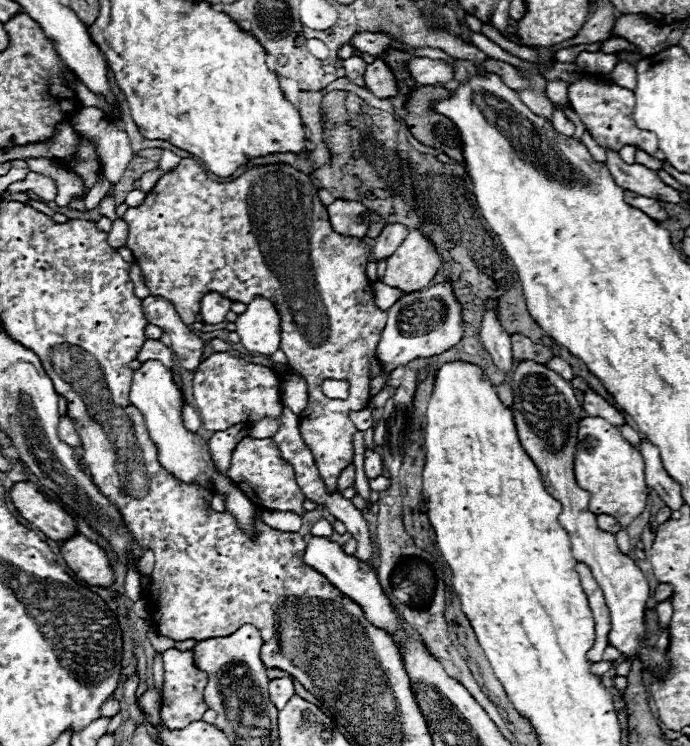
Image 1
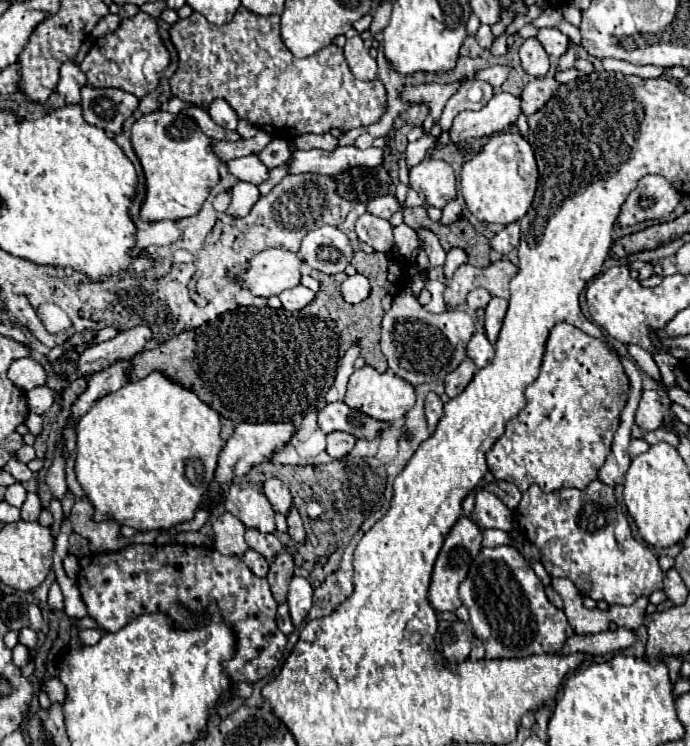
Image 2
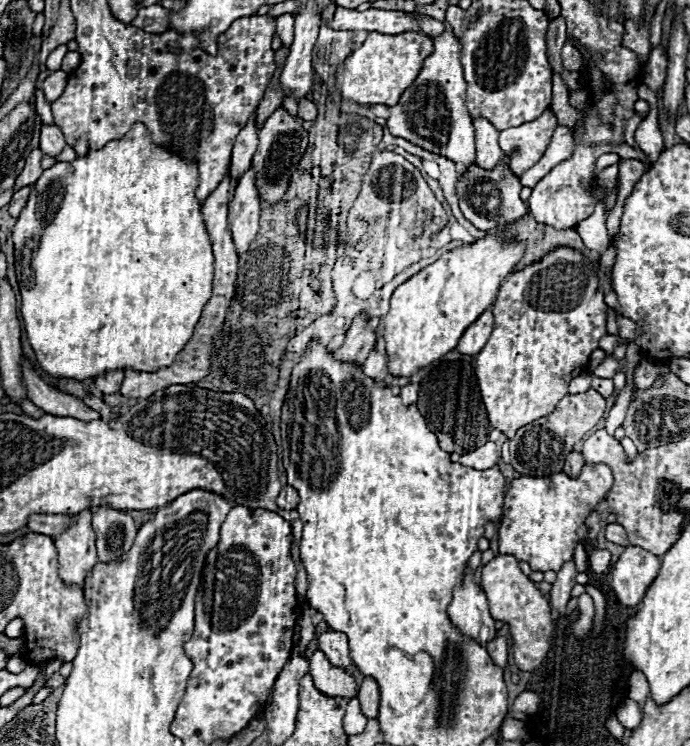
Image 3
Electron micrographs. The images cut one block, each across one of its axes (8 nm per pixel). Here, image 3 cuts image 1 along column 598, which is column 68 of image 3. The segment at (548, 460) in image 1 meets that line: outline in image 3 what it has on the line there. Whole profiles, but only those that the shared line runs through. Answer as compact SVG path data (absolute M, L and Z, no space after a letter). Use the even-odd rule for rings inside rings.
M84 510L74 516L76 524L64 530L54 544L58 548L58 574L66 584L84 588L86 576L98 562L92 530L92 512Z

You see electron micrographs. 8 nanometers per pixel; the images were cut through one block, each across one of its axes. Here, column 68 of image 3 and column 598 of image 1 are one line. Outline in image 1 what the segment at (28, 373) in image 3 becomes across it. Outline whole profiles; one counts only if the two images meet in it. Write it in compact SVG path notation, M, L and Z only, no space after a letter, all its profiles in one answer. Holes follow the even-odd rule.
M588 390L588 392L584 394L582 408L584 408L590 416L600 416L600 418L608 420L608 422L610 422L614 428L618 428L618 430L626 424L624 416L622 416L614 406L610 406L602 396L598 396L598 394L592 392L592 390Z

